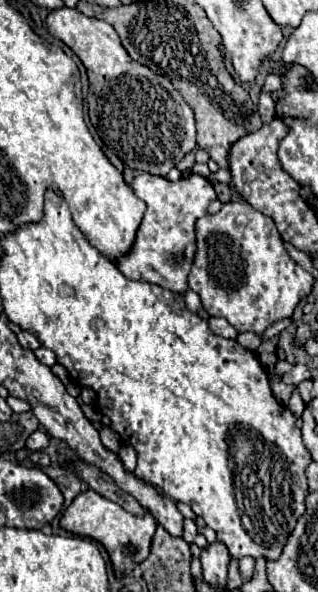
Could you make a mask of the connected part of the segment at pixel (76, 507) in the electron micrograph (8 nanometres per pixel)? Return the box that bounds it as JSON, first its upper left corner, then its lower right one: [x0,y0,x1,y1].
[61,490,157,576]

